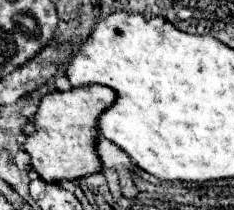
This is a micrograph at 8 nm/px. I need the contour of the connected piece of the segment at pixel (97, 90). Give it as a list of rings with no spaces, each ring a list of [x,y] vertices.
[[[80,86],[70,88],[68,92],[50,92],[40,104],[38,112],[30,120],[34,126],[34,134],[26,134],[24,152],[30,154],[30,168],[38,172],[38,176],[46,182],[62,180],[78,180],[82,176],[94,174],[102,170],[102,162],[94,150],[94,142],[98,138],[98,116],[102,110],[112,106],[116,100],[114,90],[106,86]]]

